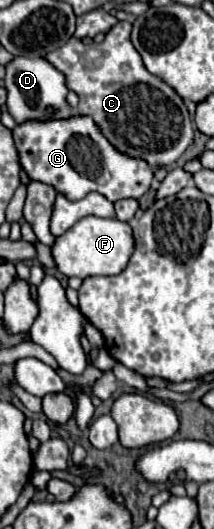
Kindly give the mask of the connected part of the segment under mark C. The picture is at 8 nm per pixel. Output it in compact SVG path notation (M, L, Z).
M121 21L101 43L85 45L71 37L63 47L47 53L45 59L65 75L67 87L79 95L75 113L91 115L119 151L145 159L151 167L167 167L193 141L191 115L183 99L163 79L145 69L129 35L131 23Z

